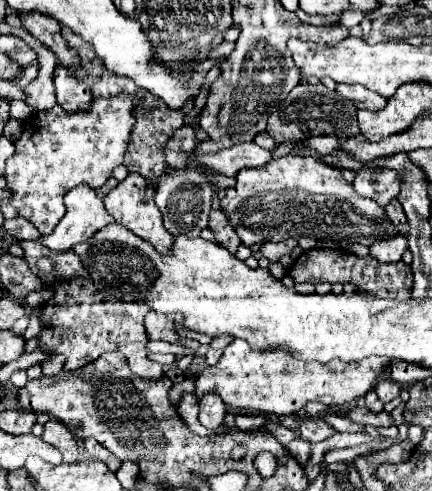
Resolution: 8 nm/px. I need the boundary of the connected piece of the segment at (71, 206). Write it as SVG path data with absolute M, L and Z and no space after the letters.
M88 184L76 186L64 196L66 214L52 234L40 238L50 250L70 250L72 246L88 240L96 230L108 226L112 216L104 210L102 198Z

